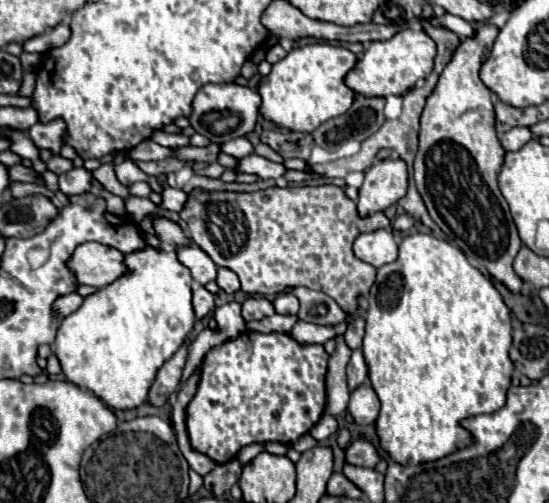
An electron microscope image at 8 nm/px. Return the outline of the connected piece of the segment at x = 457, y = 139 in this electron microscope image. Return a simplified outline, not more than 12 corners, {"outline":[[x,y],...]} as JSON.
{"outline":[[462,39],[426,99],[414,179],[432,221],[510,291],[522,241],[478,75]]}

